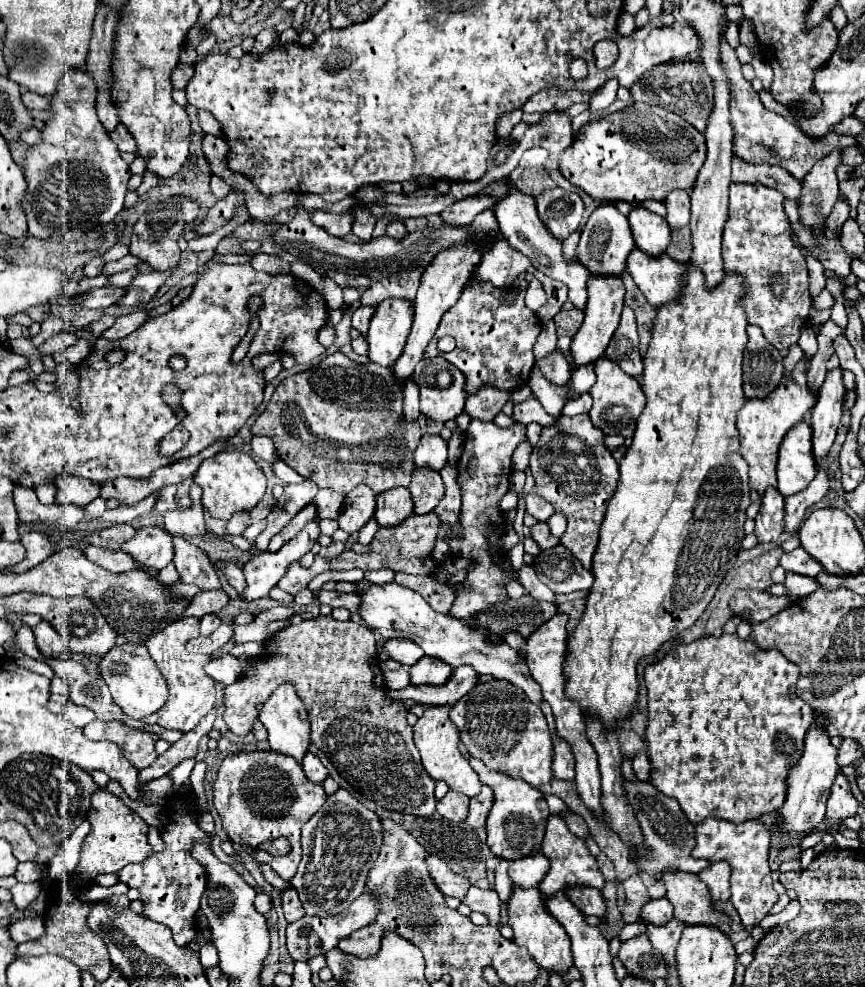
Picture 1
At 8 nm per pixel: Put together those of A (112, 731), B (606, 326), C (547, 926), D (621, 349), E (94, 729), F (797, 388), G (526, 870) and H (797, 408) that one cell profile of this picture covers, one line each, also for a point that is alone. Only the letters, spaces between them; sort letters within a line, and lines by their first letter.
A E
B
C
D
F H
G

